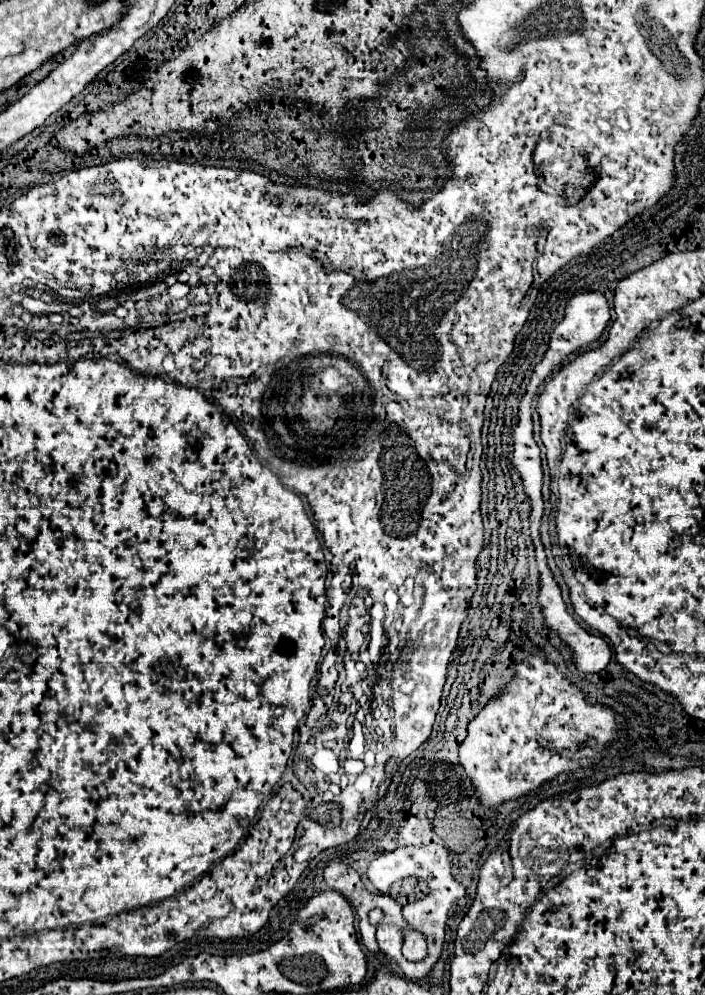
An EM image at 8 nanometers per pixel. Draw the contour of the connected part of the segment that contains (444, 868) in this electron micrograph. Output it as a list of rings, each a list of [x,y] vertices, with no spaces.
[[[428,845],[428,847],[400,847],[392,853],[386,853],[386,855],[378,855],[374,861],[370,861],[368,869],[366,869],[366,877],[374,883],[376,889],[390,889],[390,881],[402,880],[408,875],[414,875],[420,879],[424,879],[427,882],[429,890],[428,895],[416,903],[410,903],[410,905],[404,905],[402,907],[402,917],[406,919],[406,923],[424,933],[424,939],[428,941],[428,959],[424,961],[406,961],[402,955],[400,955],[400,949],[402,949],[402,943],[404,943],[404,935],[402,933],[394,933],[394,931],[400,931],[398,927],[392,927],[392,925],[386,925],[386,923],[380,923],[378,929],[376,929],[376,939],[378,939],[378,945],[380,949],[400,965],[402,973],[410,979],[420,979],[424,975],[430,973],[430,969],[434,967],[434,963],[440,959],[440,953],[442,953],[442,943],[444,943],[444,923],[448,919],[448,911],[452,907],[452,903],[456,903],[458,899],[462,899],[466,895],[466,887],[460,885],[454,877],[452,877],[452,863],[448,859],[448,851],[442,847],[442,845]]]

